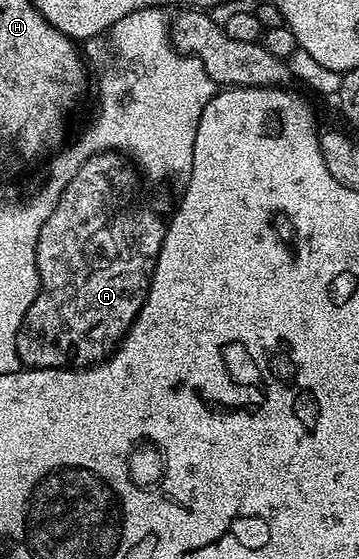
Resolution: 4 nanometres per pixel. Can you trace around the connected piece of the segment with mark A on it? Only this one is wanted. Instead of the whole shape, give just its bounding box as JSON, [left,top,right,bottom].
[16,152,166,368]

